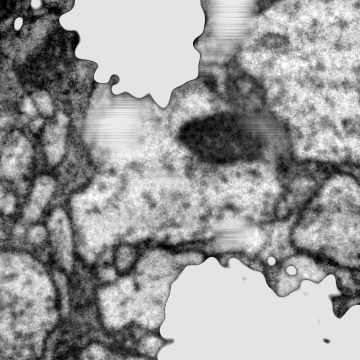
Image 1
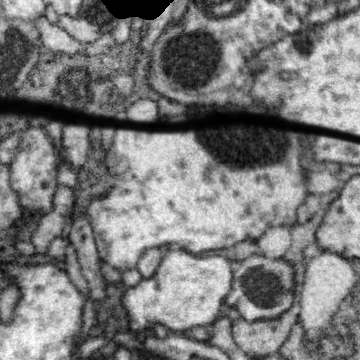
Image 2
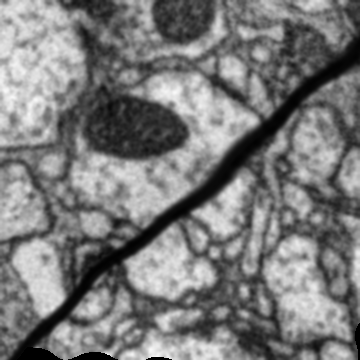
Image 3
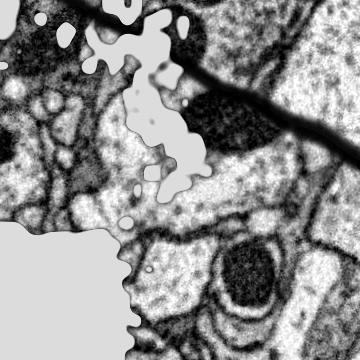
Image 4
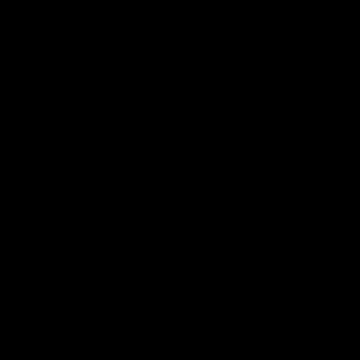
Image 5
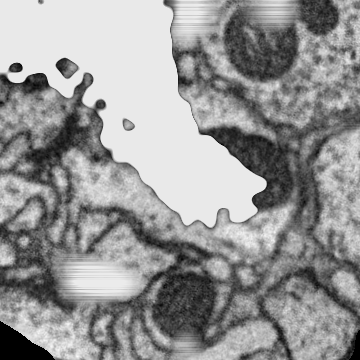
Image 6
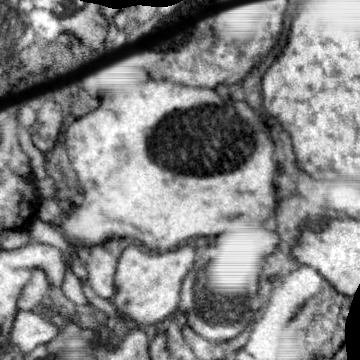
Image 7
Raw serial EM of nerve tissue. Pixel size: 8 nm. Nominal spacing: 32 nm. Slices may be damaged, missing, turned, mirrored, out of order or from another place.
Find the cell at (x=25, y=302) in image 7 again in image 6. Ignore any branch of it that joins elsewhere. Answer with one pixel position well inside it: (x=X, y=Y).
(x=33, y=217)

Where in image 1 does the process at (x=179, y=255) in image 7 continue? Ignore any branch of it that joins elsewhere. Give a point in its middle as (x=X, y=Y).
(x=163, y=288)

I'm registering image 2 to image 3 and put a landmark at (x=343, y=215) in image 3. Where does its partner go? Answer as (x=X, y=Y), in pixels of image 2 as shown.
(x=3, y=247)

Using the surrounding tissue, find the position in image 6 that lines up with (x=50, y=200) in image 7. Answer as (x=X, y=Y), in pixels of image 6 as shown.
(x=80, y=150)

